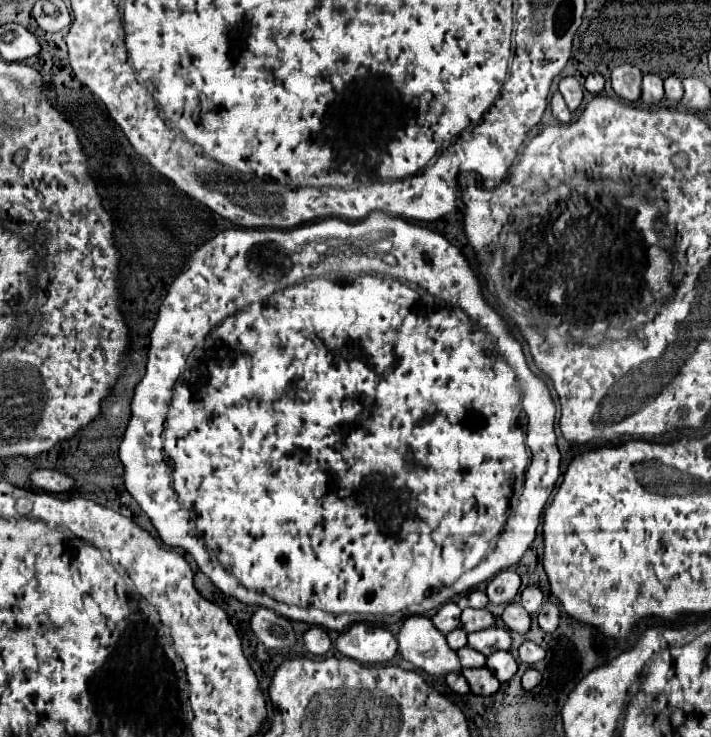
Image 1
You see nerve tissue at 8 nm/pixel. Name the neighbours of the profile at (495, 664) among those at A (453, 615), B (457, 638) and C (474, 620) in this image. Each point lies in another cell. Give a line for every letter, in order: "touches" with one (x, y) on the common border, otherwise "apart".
A: apart
B: apart
C: apart

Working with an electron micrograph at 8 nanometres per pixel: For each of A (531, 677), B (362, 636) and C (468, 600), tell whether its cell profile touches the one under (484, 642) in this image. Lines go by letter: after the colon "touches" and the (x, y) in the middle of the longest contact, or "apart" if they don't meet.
A: apart
B: apart
C: apart

